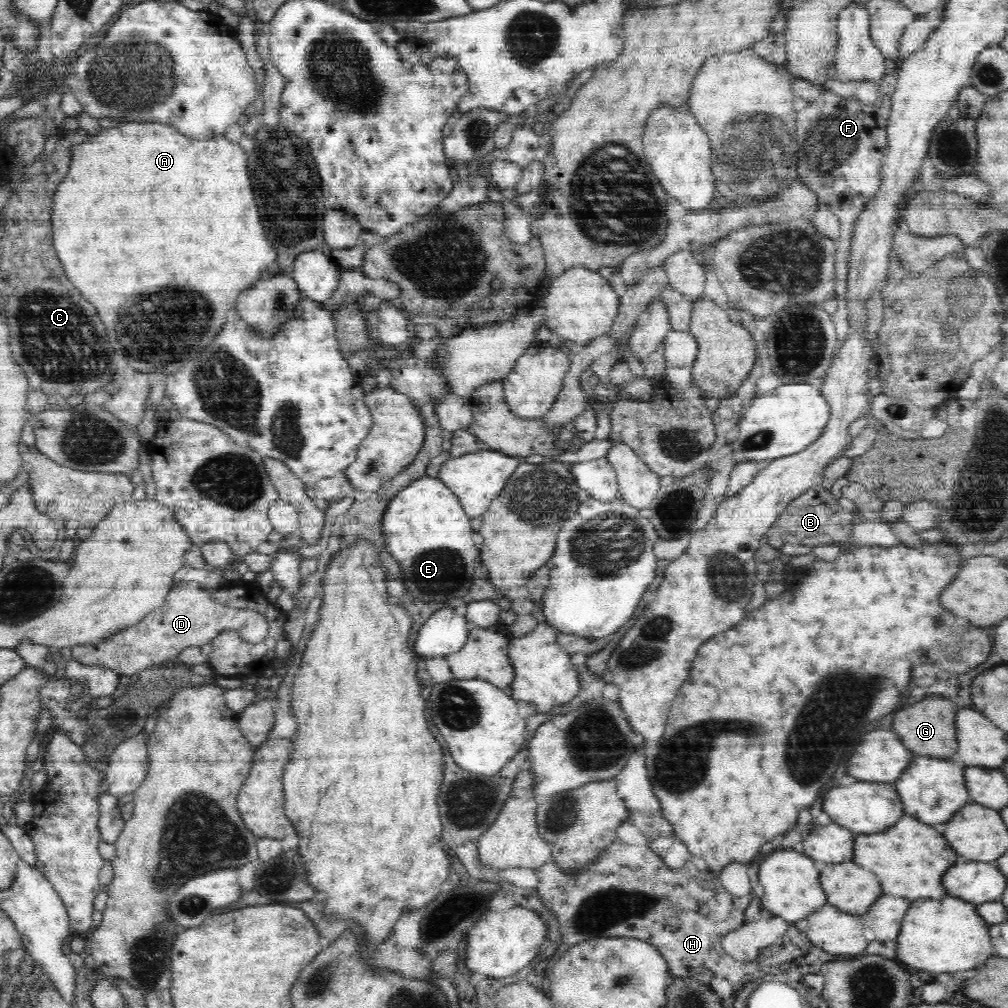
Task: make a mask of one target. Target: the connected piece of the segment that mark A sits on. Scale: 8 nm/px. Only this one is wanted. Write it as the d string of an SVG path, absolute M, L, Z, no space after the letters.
M120 122L117 127L103 129L98 135L92 136L90 142L74 146L70 170L54 194L51 216L53 246L72 285L80 290L80 294L84 294L84 298L88 298L88 302L94 304L104 326L108 328L106 348L112 354L118 350L126 354L134 370L174 374L176 370L200 358L202 352L214 342L220 328L226 324L228 312L235 308L240 292L259 281L262 272L276 260L276 251L266 240L264 226L256 208L250 174L246 172L248 164L244 153L238 144L232 144L222 136L190 139L187 135L182 136L182 132L171 123L162 122Z

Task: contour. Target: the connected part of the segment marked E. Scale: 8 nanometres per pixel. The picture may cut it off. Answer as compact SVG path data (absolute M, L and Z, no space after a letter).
M426 474L403 488L387 506L381 529L385 537L383 543L388 542L388 556L400 564L406 597L422 602L449 604L466 596L477 581L474 578L474 560L478 558L478 548L472 540L474 532L470 526L470 517L464 512L458 495L446 483L440 482L440 479Z

